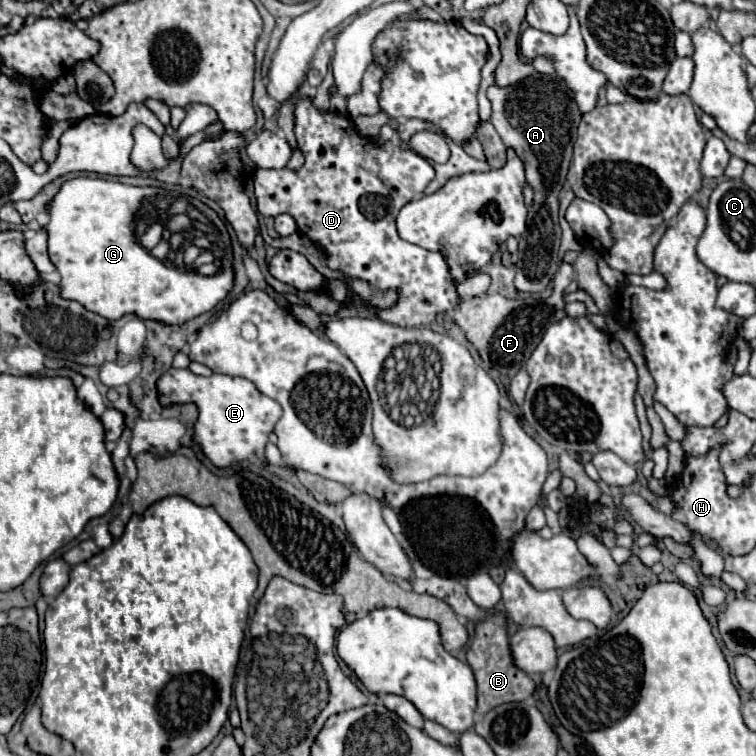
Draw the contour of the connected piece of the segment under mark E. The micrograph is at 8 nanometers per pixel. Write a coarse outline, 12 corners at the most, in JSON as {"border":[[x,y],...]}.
{"border":[[171,367],[163,403],[197,403],[217,467],[265,459],[281,407],[249,379]]}

